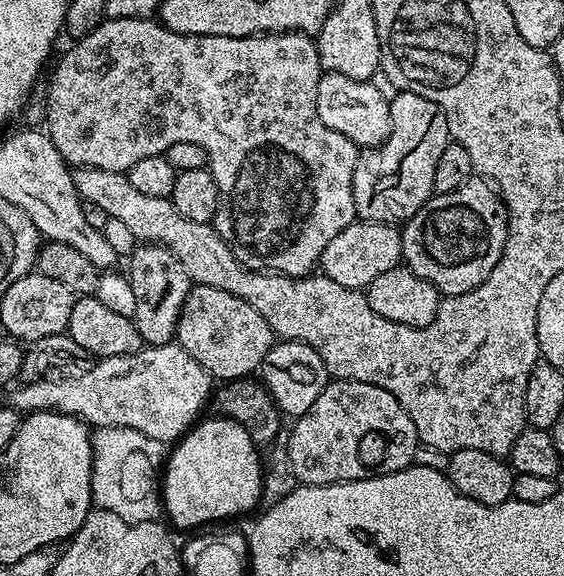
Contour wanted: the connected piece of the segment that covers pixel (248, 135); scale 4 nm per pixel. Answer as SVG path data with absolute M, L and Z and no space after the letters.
M148 17L146 19L108 19L104 18L103 21L88 35L83 38L76 38L71 44L72 47L64 53L59 59L59 64L55 67L55 72L51 75L51 84L47 87L47 127L45 126L45 134L51 138L53 145L57 149L57 153L61 153L61 157L72 168L78 169L81 167L92 167L93 169L105 169L106 171L130 171L133 165L137 165L137 161L145 161L145 157L153 157L154 155L162 155L166 152L167 148L177 145L181 141L189 141L190 143L197 143L207 150L207 161L211 176L217 181L219 186L220 196L227 197L231 191L231 200L226 200L225 215L227 211L227 219L220 218L217 223L217 230L220 235L227 237L230 236L230 231L235 234L234 242L240 243L243 247L248 247L251 251L256 251L259 255L267 255L266 266L272 272L293 275L302 277L304 275L312 274L316 270L317 264L322 260L323 250L325 245L329 245L329 241L333 241L333 237L337 237L337 233L341 233L341 229L345 229L349 224L356 222L357 216L355 214L355 202L353 201L353 173L355 167L359 163L360 148L356 143L345 137L333 128L325 125L318 115L317 93L319 78L321 76L321 68L319 65L319 54L315 48L315 39L310 34L302 31L281 31L278 33L268 33L265 35L250 35L249 37L217 37L216 35L182 35L176 31L171 31L168 27L163 26L162 23L156 21L154 18Z

